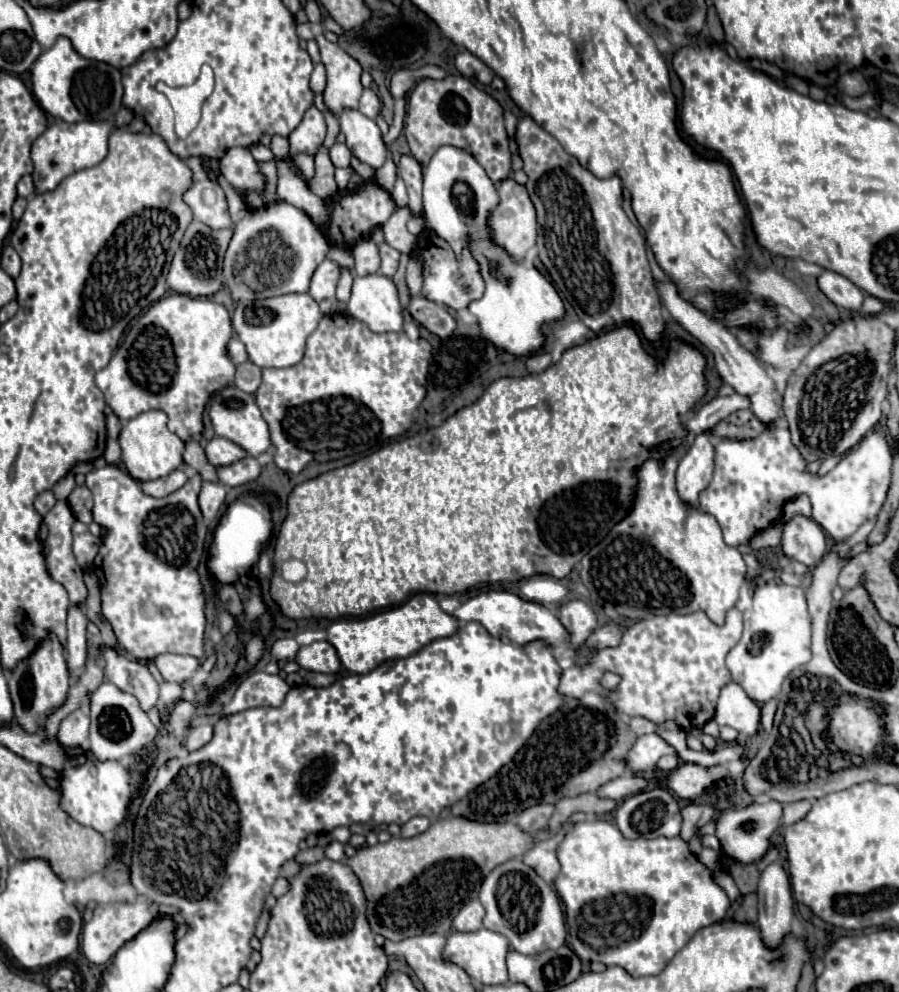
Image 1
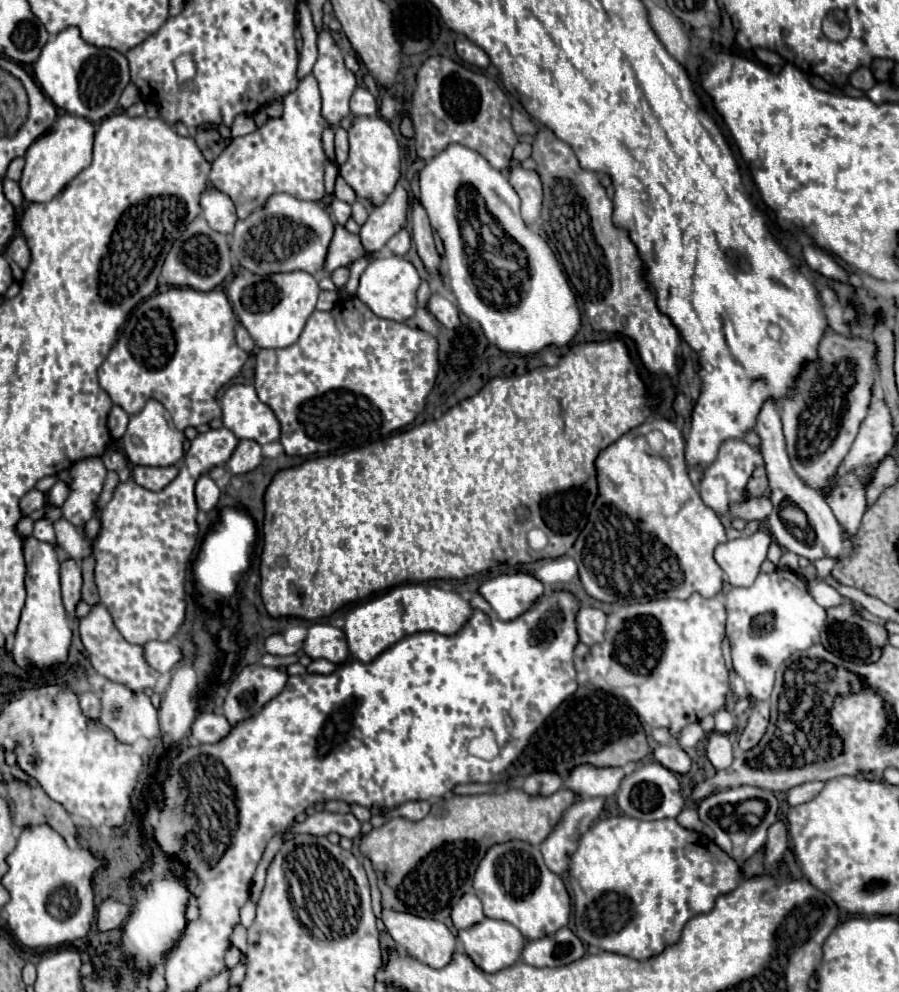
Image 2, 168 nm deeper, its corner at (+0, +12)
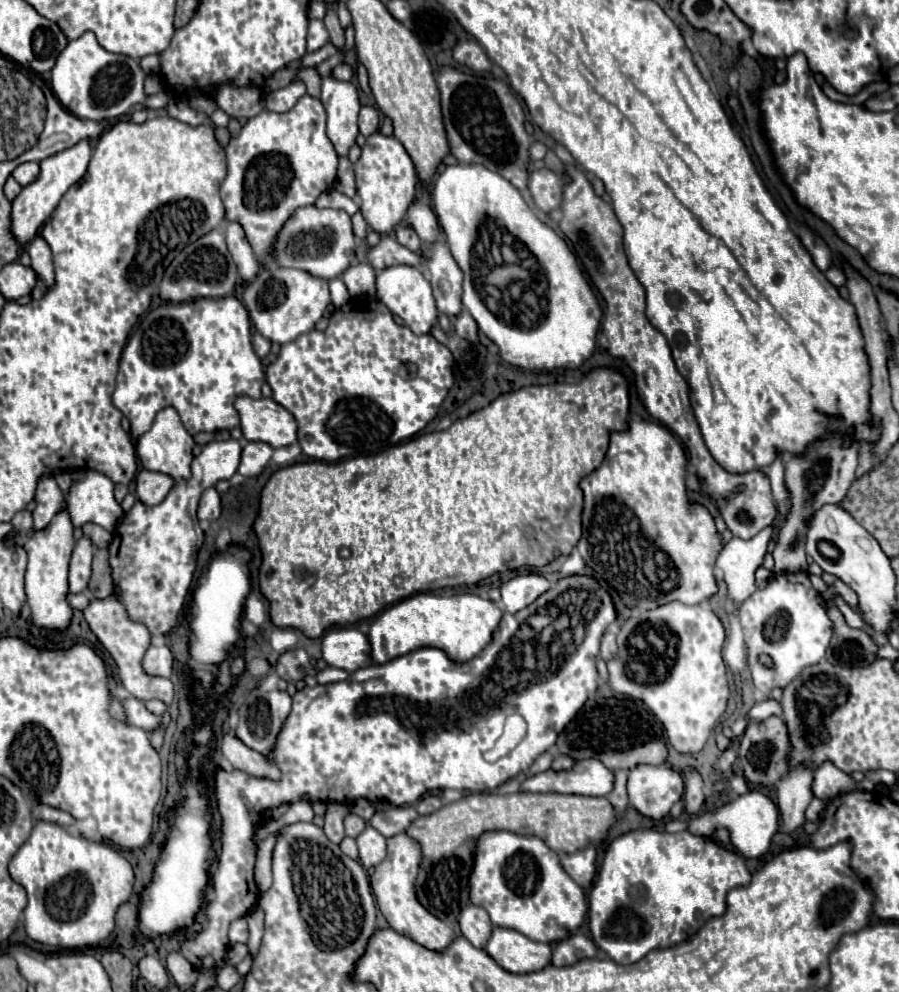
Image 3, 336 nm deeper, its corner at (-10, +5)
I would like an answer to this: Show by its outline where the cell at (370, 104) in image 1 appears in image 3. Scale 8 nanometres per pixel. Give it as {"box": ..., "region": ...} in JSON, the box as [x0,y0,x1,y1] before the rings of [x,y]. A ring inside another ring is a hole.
{"box":[359,107,379,137],"region":[[[363,107],[359,113],[359,133],[363,137],[369,137],[379,131],[379,115],[375,107]]]}

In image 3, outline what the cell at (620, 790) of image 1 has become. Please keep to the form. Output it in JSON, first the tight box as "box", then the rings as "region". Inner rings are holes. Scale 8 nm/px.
{"box":[519,759,613,797],"region":[[[581,759],[569,771],[547,769],[525,777],[519,791],[531,793],[575,793],[605,797],[613,789],[613,773],[599,759]]]}

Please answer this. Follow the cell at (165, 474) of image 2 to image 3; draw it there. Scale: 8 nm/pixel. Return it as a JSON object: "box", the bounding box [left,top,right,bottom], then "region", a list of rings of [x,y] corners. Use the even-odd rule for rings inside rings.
{"box":[135,469,175,507],"region":[[[141,469],[135,477],[135,495],[143,505],[153,507],[165,499],[165,495],[173,487],[173,483],[175,481],[169,475]]]}

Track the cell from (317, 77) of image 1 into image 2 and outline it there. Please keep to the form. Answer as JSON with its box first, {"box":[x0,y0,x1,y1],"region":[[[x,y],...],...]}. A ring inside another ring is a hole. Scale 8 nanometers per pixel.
{"box":[211,74,327,218],"region":[[[307,74],[299,82],[297,92],[285,98],[283,112],[281,118],[269,118],[269,122],[253,134],[231,138],[229,146],[211,164],[211,184],[221,188],[221,192],[235,202],[239,218],[249,216],[253,208],[259,208],[275,192],[287,192],[299,200],[321,200],[325,196],[323,166],[327,156],[321,146],[325,118],[321,114],[321,96],[313,74]]]}

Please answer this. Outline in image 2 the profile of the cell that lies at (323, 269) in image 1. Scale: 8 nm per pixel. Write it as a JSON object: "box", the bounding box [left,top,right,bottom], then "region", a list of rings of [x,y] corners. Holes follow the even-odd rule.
{"box":[325,222,361,274],"region":[[[335,222],[335,232],[325,258],[325,274],[333,274],[333,270],[341,266],[351,266],[357,258],[361,258],[361,240],[357,234],[349,234],[341,224]]]}

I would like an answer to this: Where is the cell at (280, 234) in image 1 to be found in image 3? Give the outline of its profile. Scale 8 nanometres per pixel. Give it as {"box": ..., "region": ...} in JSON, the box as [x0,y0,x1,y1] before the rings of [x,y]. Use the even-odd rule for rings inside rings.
{"box":[275,207,355,279],"region":[[[301,207],[281,229],[275,243],[277,261],[283,267],[295,267],[311,273],[319,279],[337,279],[355,259],[355,235],[351,229],[351,217],[341,209],[317,209]]]}

